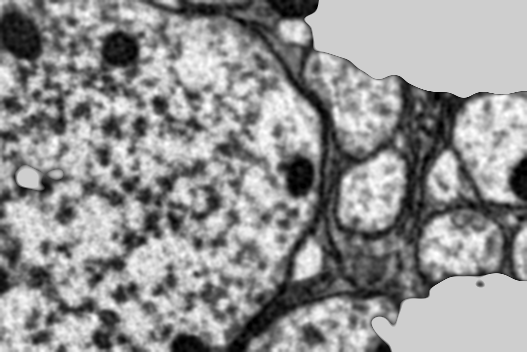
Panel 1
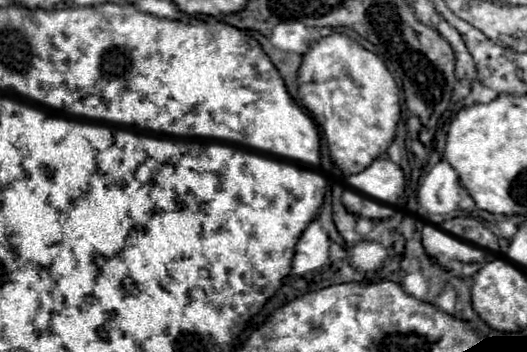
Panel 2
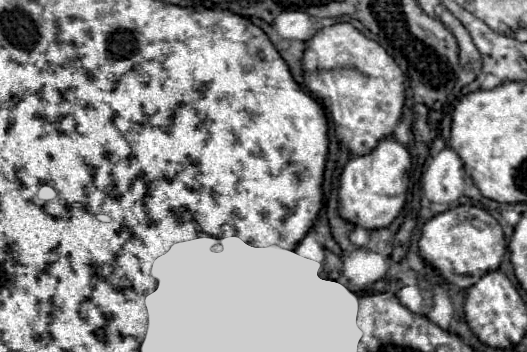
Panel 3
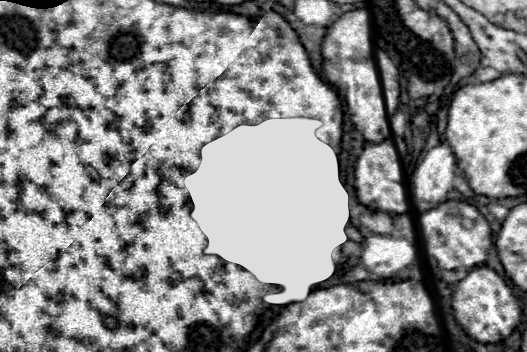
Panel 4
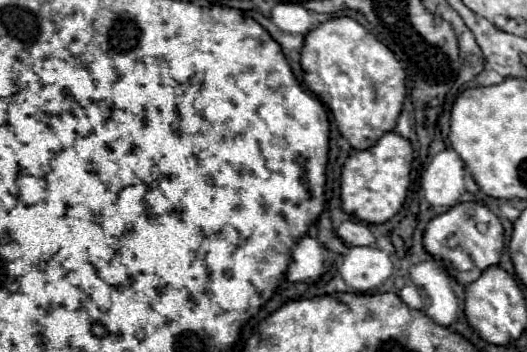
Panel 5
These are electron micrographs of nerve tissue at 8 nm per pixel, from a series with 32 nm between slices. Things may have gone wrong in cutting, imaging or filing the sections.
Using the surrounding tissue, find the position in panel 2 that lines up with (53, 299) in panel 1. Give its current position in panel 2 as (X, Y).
(55, 294)

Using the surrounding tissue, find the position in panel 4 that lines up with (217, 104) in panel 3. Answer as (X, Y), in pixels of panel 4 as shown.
(232, 94)

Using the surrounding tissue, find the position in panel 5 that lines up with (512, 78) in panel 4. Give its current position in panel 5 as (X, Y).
(513, 84)

